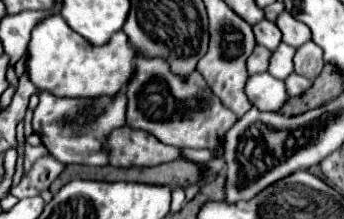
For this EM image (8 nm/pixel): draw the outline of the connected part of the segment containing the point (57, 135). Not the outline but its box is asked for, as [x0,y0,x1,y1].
[34,92,126,166]

